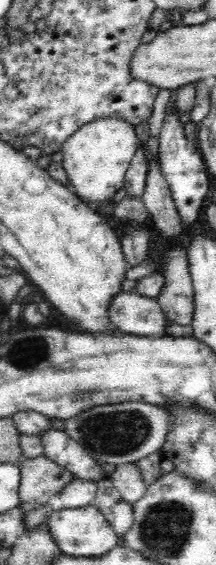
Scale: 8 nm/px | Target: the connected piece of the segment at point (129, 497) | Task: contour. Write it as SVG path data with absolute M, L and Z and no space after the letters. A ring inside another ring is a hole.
M135 463L116 466L116 470L111 472L108 478L128 504L132 505L134 502L138 502L146 492L147 486Z

